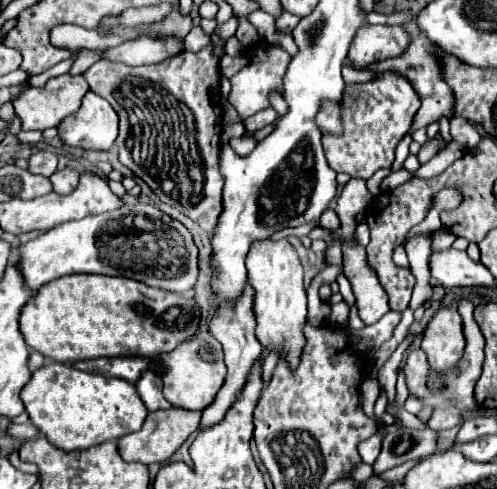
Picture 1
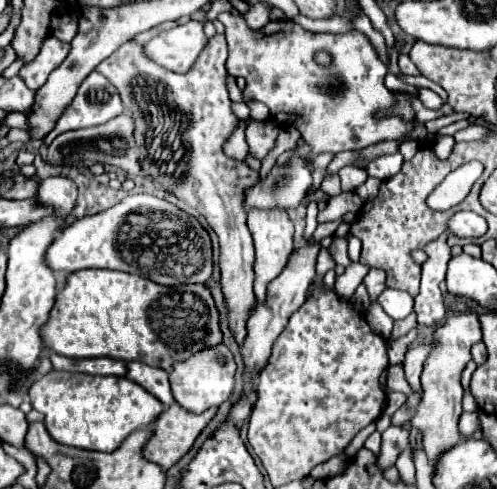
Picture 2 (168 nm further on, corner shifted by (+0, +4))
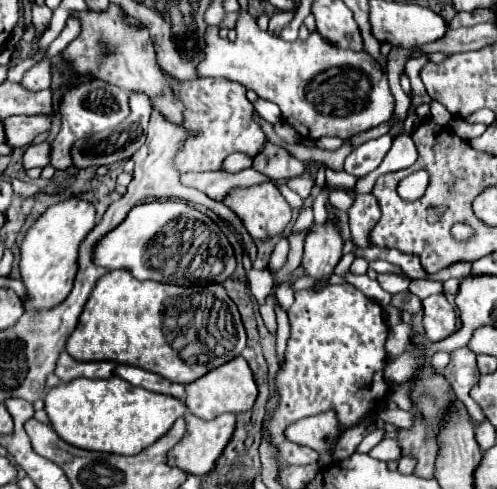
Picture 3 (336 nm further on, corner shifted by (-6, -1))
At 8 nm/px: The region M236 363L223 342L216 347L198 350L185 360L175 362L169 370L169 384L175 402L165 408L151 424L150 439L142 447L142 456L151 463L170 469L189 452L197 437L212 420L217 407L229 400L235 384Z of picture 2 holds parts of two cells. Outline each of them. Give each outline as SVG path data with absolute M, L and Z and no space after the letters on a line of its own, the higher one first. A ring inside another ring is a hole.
M223 342L216 347L198 350L185 360L175 362L169 370L169 384L175 402L189 413L199 414L229 400L235 384L236 363Z
M174 402L173 405L165 408L162 414L158 415L157 420L154 420L151 424L152 436L143 445L142 456L151 463L156 463L156 465L162 467L162 470L170 469L189 452L202 430L209 425L209 421L212 420L215 413L217 413L217 407L210 407L199 414L189 413L179 403Z

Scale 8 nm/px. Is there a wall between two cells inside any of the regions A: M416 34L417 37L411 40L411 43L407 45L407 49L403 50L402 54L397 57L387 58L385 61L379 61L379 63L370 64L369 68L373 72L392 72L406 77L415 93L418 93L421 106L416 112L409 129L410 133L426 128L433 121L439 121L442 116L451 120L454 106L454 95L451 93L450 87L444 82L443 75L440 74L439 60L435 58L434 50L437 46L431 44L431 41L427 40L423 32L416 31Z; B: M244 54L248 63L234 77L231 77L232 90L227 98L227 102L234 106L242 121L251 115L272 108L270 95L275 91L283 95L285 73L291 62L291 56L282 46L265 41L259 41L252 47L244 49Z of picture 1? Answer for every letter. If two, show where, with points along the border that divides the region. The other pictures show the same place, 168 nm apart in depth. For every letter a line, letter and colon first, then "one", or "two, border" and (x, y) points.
A: one
B: one

